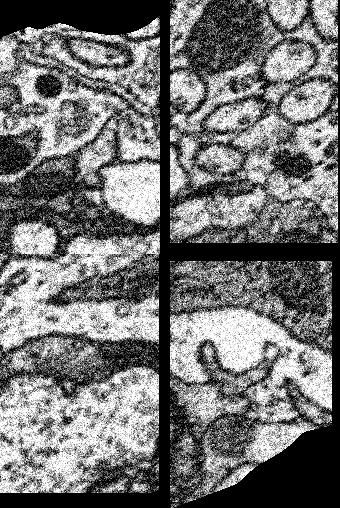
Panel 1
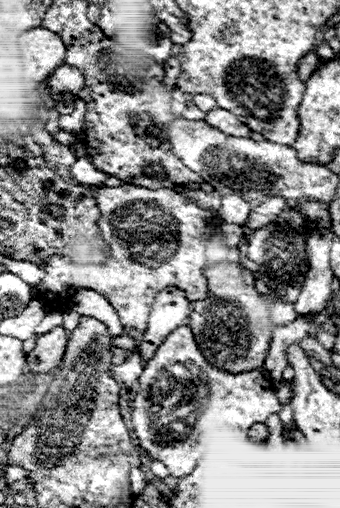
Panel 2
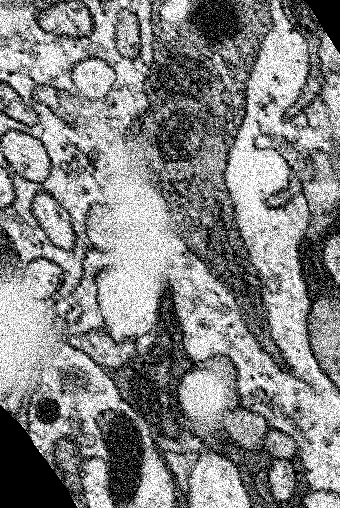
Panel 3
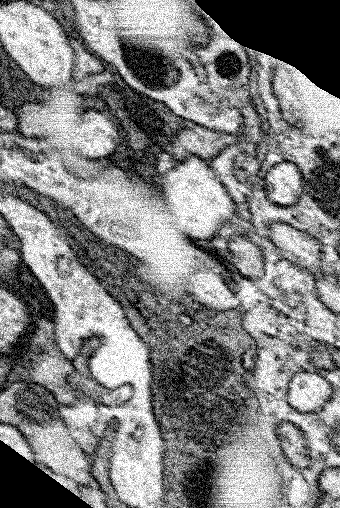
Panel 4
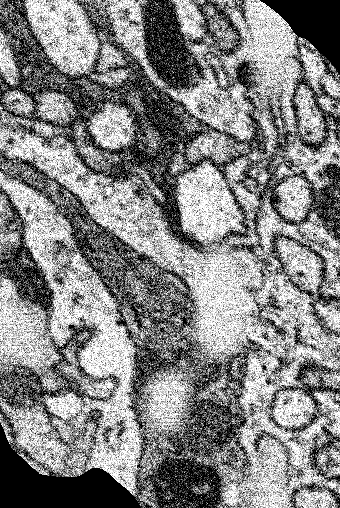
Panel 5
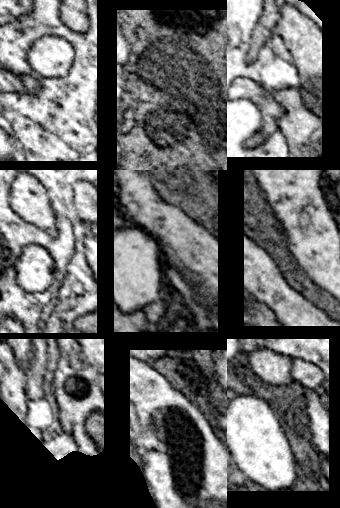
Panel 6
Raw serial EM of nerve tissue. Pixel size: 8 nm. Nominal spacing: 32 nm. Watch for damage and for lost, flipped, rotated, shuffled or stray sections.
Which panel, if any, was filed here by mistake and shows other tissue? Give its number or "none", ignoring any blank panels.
2

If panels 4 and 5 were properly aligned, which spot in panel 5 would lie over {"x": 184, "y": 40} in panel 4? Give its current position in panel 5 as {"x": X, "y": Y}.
{"x": 209, "y": 43}

